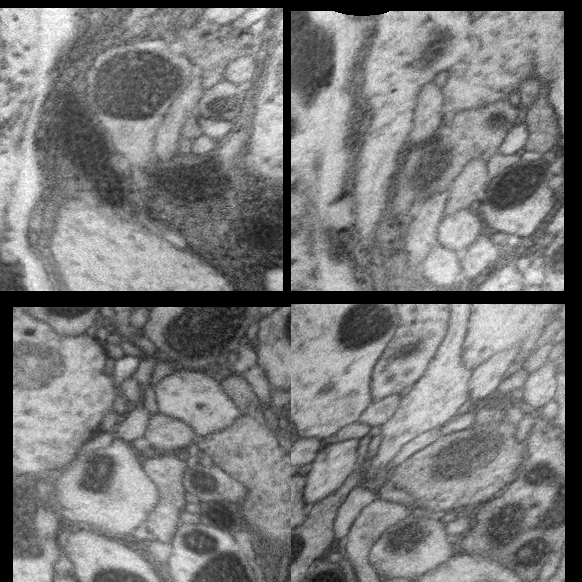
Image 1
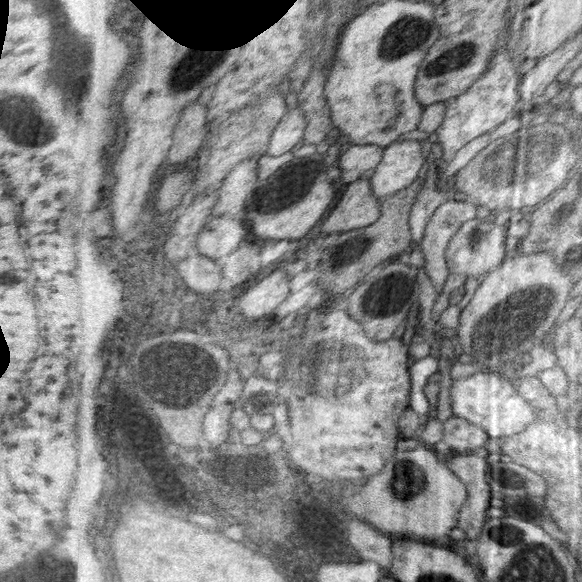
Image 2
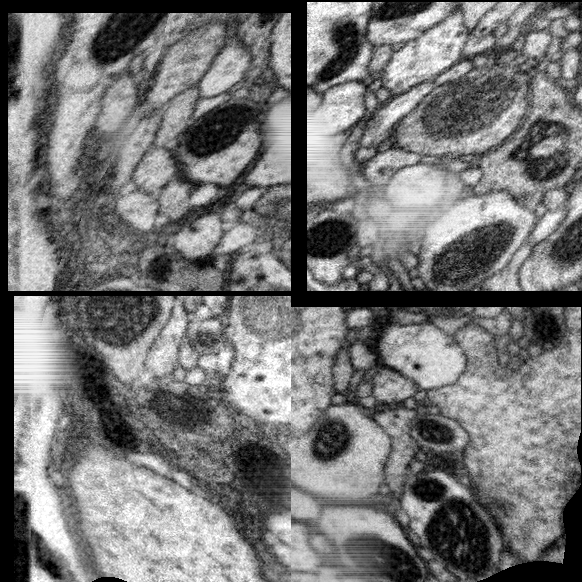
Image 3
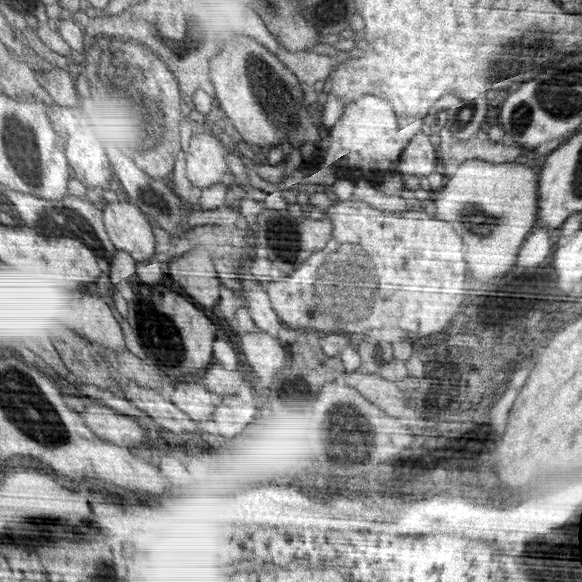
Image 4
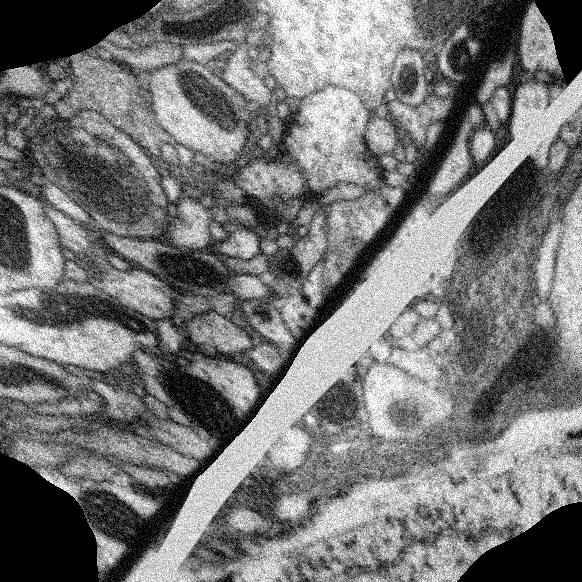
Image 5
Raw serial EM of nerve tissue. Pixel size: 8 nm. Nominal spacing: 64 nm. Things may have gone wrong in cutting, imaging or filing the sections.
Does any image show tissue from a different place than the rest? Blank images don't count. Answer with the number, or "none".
none

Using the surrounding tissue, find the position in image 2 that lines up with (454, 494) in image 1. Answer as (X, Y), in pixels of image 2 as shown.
(518, 195)

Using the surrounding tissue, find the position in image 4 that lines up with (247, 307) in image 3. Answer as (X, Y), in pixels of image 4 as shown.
(346, 311)

